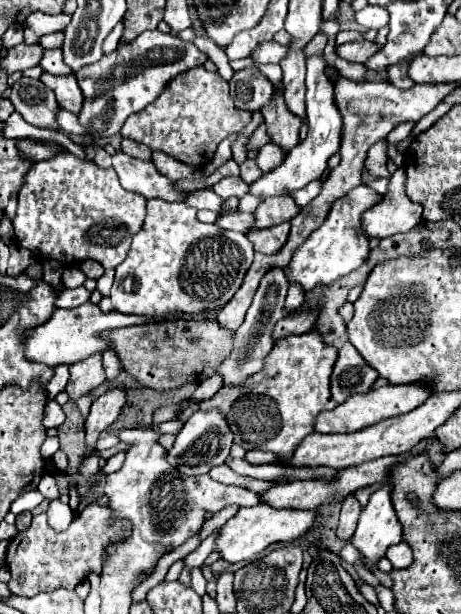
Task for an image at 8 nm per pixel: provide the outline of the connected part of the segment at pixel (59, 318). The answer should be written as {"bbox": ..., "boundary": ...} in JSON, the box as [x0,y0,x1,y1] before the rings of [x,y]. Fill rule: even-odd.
{"bbox":[26,302,150,368],"boundary":[[[86,302],[72,310],[54,310],[50,320],[36,330],[30,330],[26,336],[26,358],[32,362],[42,362],[50,368],[58,364],[74,364],[82,358],[88,358],[92,354],[104,352],[104,348],[110,346],[110,340],[104,336],[106,330],[116,330],[124,326],[144,324],[150,318],[134,318],[134,314],[118,314],[118,312],[102,312],[98,304]]]}

